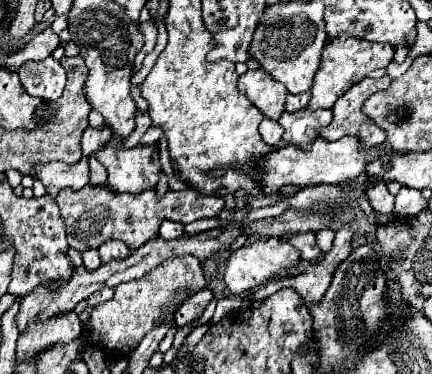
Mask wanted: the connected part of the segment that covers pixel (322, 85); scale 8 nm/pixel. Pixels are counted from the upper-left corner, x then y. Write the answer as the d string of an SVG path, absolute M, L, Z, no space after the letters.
M346 34L338 42L328 42L328 46L322 52L322 66L320 66L318 74L314 76L314 84L312 84L312 90L310 90L312 100L310 100L308 106L312 110L332 108L334 102L346 90L350 90L354 84L364 80L372 70L386 68L392 62L392 56L394 56L394 48L390 44L374 44L374 42L350 38Z

